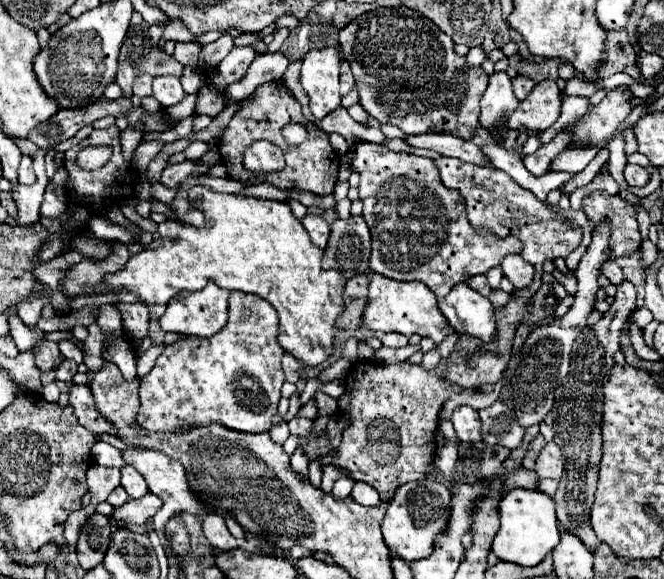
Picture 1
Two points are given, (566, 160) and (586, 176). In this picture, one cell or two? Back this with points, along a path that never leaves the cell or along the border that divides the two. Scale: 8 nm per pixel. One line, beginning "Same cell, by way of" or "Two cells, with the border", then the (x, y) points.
Two cells, with the border (573, 175), (582, 172), (588, 166), (588, 164), (595, 158), (600, 148)

